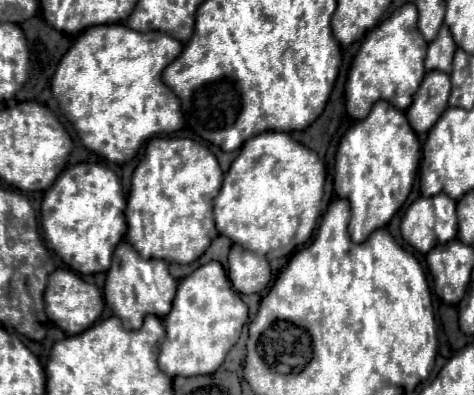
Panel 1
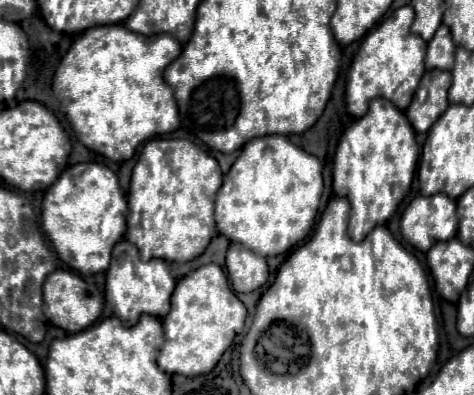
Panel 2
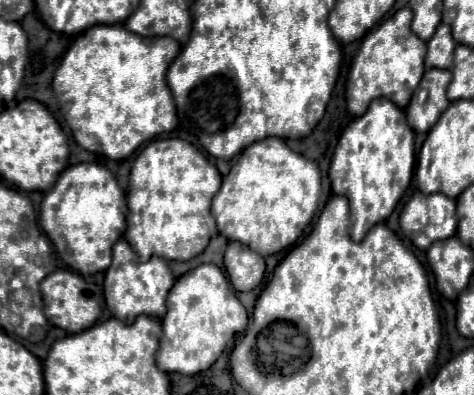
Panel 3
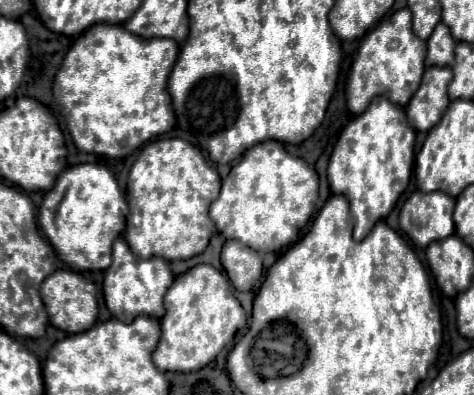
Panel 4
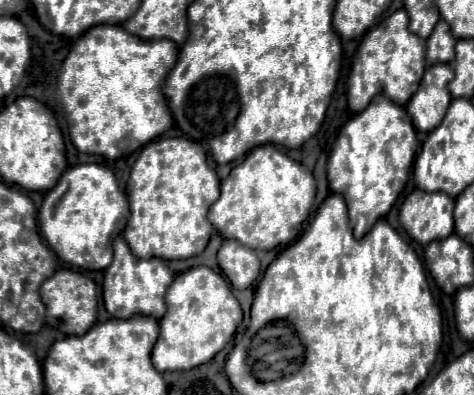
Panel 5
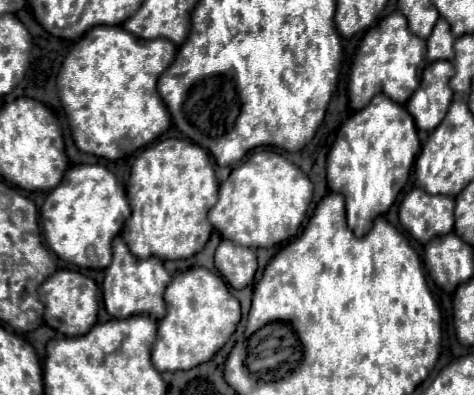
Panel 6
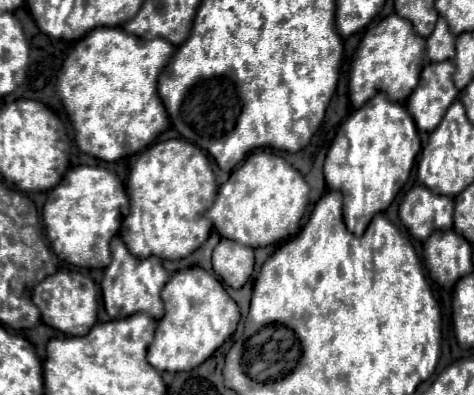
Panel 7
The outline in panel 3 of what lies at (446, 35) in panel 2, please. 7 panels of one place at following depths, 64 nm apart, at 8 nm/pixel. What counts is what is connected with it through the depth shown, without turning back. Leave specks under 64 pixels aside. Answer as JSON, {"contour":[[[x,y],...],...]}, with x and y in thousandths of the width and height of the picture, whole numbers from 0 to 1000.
{"contour":[[[928,61],[920,86],[901,106],[897,175],[941,172],[941,177],[954,177],[958,122],[962,122],[962,106],[954,101],[945,61]]]}

